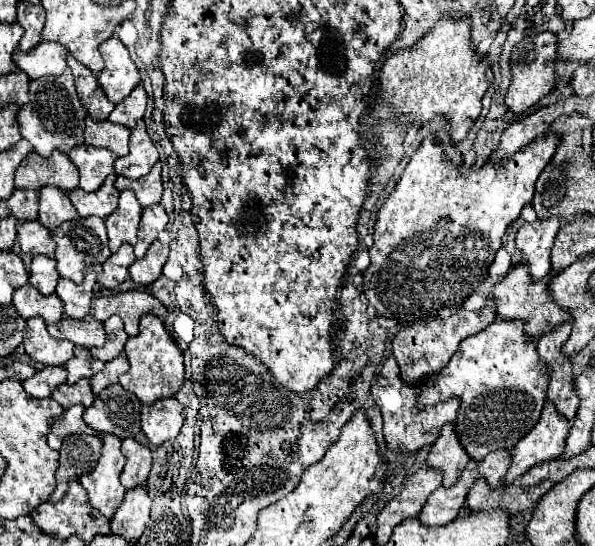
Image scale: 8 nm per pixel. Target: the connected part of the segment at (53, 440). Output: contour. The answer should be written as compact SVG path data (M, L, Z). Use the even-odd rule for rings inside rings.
M71 405L57 419L51 421L51 429L49 429L49 435L47 435L47 443L49 443L51 449L59 449L63 437L71 435L71 433L91 433L91 435L95 435L95 431L91 431L91 427L85 425L85 421L81 417L83 411L85 411L83 405Z

